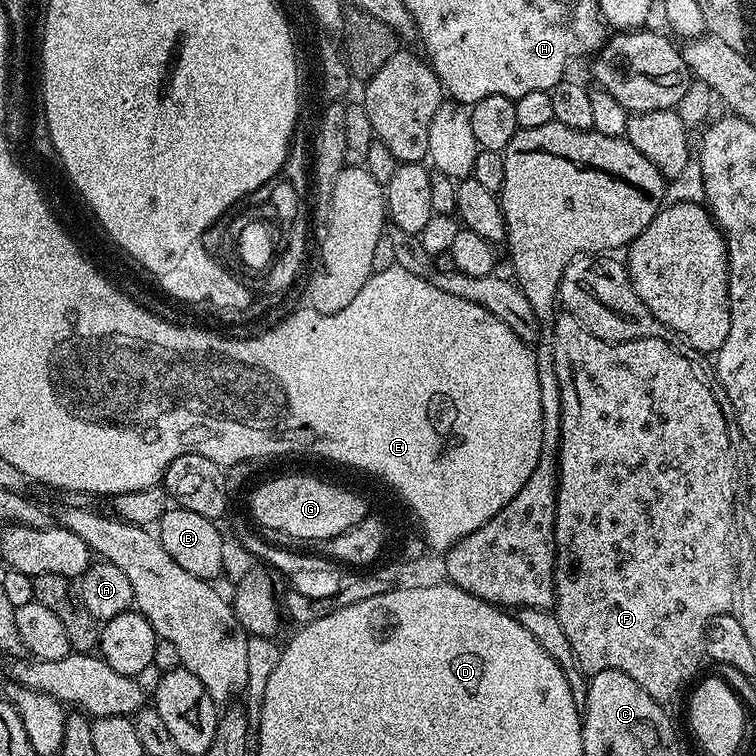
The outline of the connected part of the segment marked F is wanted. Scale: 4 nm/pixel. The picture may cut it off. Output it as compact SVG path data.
M564 310L557 315L556 325L552 328L552 345L554 346L554 370L558 370L558 386L562 390L562 426L560 427L560 450L558 453L558 475L556 477L556 569L554 570L556 603L554 611L558 622L562 622L562 630L566 630L566 639L570 641L570 650L574 650L576 665L579 666L585 677L591 678L602 670L622 670L622 674L630 674L630 678L634 678L634 682L638 682L638 686L642 686L642 690L646 690L646 694L650 694L650 698L661 702L669 702L668 700L674 699L684 687L687 689L697 679L696 671L699 670L700 663L705 663L706 660L704 654L704 631L707 630L709 622L716 616L725 615L734 604L732 552L728 549L728 543L732 540L732 529L734 529L732 514L729 511L732 494L732 480L730 478L732 466L727 460L727 437L724 434L724 423L728 421L729 417L726 412L720 409L720 404L716 401L715 394L704 385L703 378L692 369L691 362L678 349L671 348L671 343L668 340L638 338L637 340L623 340L615 344L609 340L598 338L593 332L587 332L578 320L575 320L567 310Z

